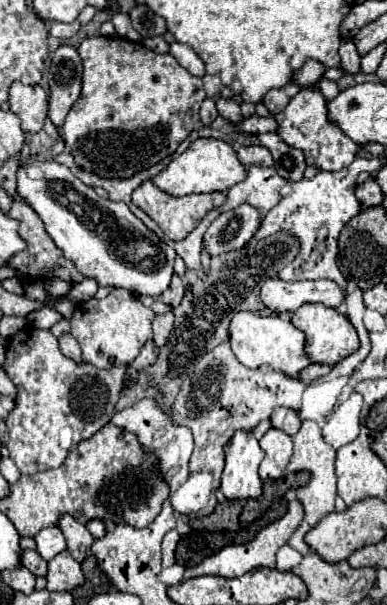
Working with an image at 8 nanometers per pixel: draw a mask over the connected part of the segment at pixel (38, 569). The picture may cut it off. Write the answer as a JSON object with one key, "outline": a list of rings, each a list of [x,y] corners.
{"outline":[[[24,550],[22,566],[26,566],[34,576],[44,576],[48,562],[36,550]]]}

